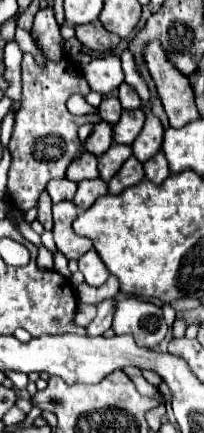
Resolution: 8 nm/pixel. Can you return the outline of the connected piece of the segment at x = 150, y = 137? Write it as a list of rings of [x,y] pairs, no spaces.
[[[146,114],[146,124],[144,130],[140,132],[140,138],[136,138],[136,142],[132,144],[134,156],[140,158],[140,162],[146,162],[148,158],[152,158],[152,154],[158,154],[162,148],[162,140],[164,140],[164,128],[160,124],[160,120],[154,114]]]

